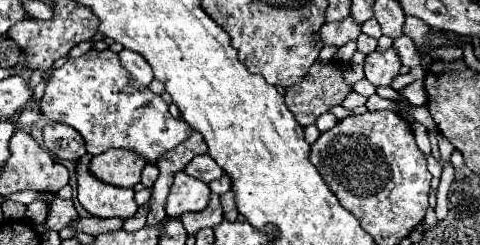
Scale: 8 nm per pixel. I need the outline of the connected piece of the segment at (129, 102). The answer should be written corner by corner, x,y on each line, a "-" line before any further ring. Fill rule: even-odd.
91,48
83,56
69,58
61,68
55,68
51,76
45,80
45,94
41,98
41,110
45,118
73,126
83,136
87,144
87,154
91,156
97,156
111,148
123,148
145,158
147,164
155,164
165,152
185,142
185,138
189,138
189,134
193,132
193,128
185,120
173,118
169,114
167,104
163,102
161,96
153,94
151,90
133,90
131,86
127,86
127,72
119,64
119,56
111,52
109,48
103,52
97,52

